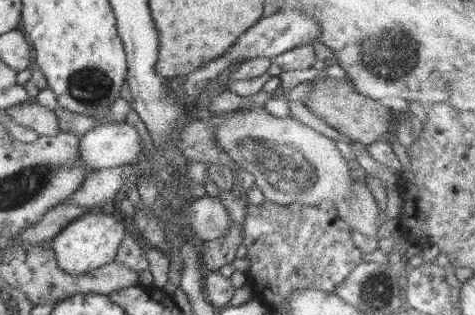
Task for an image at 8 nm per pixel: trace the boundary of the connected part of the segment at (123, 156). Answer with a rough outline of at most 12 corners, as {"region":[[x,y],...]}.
{"region":[[127,122],[89,129],[81,162],[91,171],[143,162]]}

